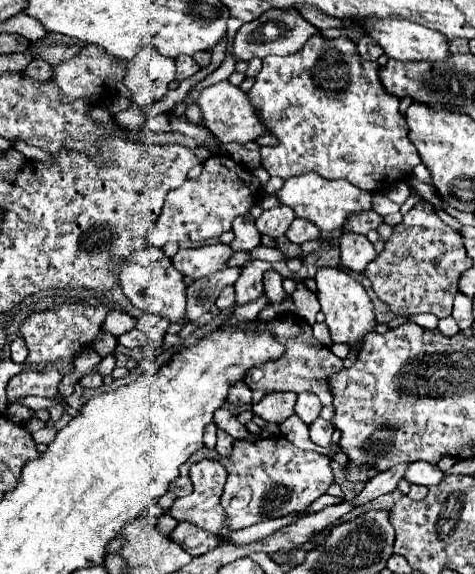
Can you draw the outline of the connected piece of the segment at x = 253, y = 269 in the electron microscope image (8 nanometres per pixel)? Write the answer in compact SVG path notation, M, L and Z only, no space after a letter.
M247 261L245 265L241 265L239 279L235 281L237 305L245 305L245 303L261 297L261 293L263 293L263 271L265 269L271 269L271 263Z

